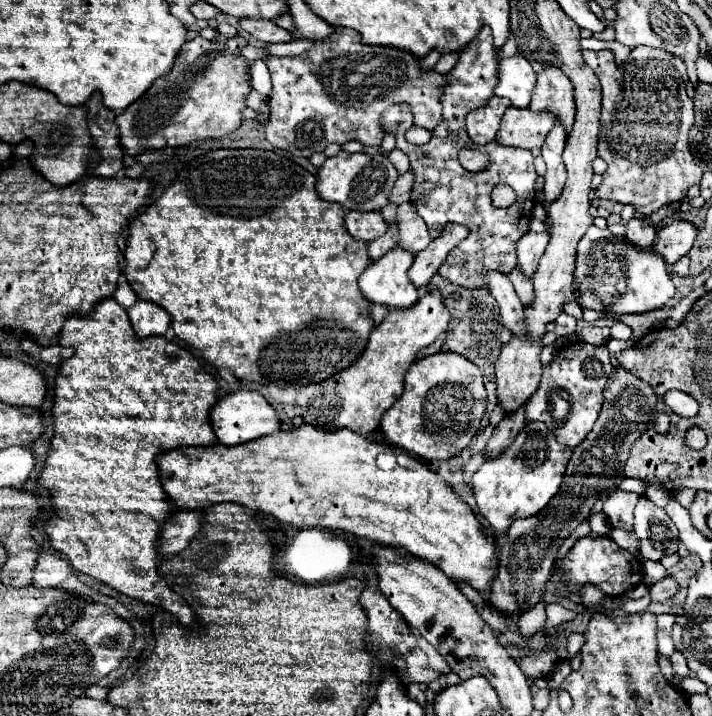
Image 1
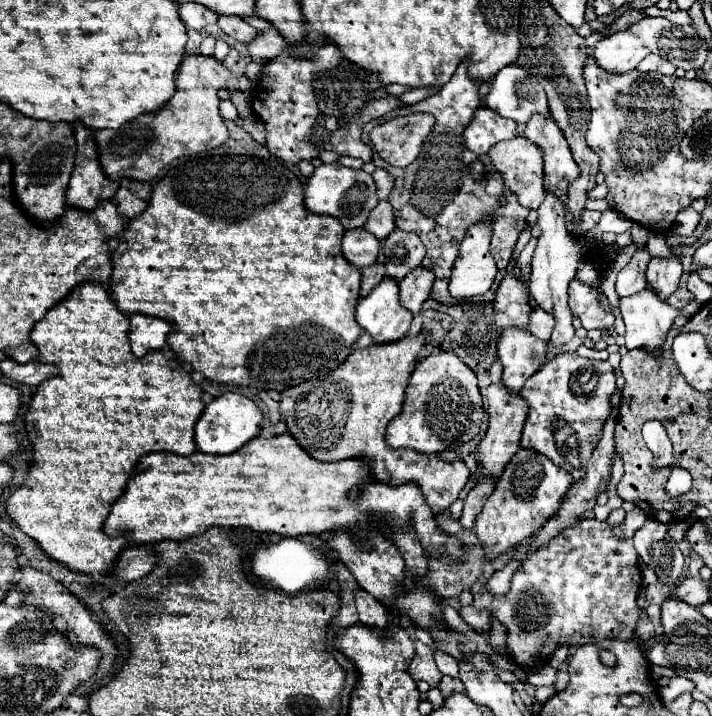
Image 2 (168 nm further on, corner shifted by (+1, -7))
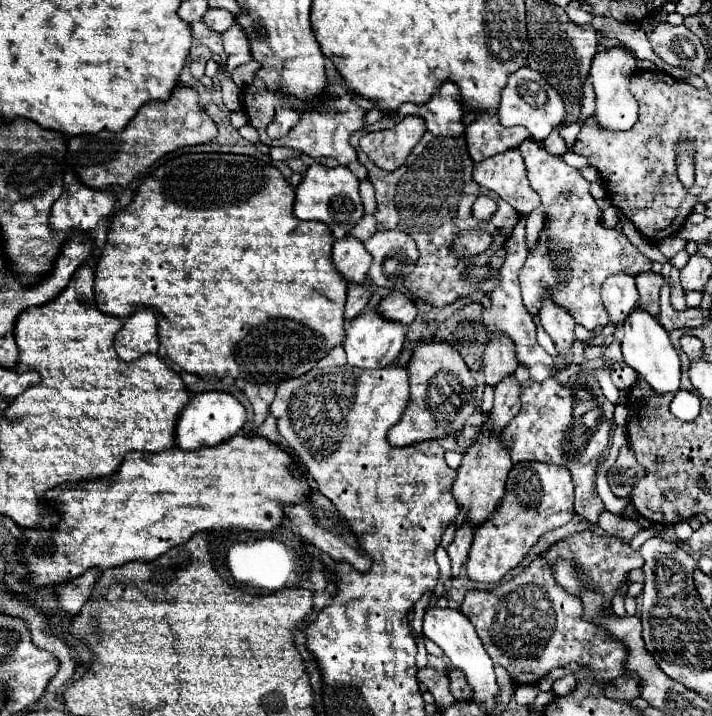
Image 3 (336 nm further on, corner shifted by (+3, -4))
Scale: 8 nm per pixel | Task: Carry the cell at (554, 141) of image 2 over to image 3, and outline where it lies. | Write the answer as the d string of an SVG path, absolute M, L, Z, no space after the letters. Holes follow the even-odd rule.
M533 139L521 143L519 151L527 167L527 179L533 191L539 193L547 219L519 275L525 307L531 315L539 315L545 293L553 293L553 303L563 307L577 325L589 331L605 327L609 315L599 295L603 281L615 273L639 275L651 271L651 261L621 231L603 225L603 211L589 193L589 181L569 167L563 157L549 155Z

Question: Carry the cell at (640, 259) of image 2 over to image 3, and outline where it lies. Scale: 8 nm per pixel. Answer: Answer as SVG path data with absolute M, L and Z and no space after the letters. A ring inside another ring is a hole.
M615 275L609 277L601 287L601 299L607 307L609 321L613 325L623 325L629 313L637 307L637 287L633 285L635 277Z

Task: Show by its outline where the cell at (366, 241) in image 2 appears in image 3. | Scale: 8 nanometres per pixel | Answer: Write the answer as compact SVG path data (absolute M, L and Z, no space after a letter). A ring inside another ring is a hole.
M345 237L335 241L331 253L335 269L343 275L347 283L363 283L369 271L369 253L363 249L361 241L353 241L353 237Z

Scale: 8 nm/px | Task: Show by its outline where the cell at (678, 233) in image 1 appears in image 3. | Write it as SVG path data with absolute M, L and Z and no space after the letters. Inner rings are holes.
M649 271L649 273L641 273L635 277L635 285L639 291L639 303L637 307L647 311L649 315L657 317L659 315L659 289L663 285L663 277Z

